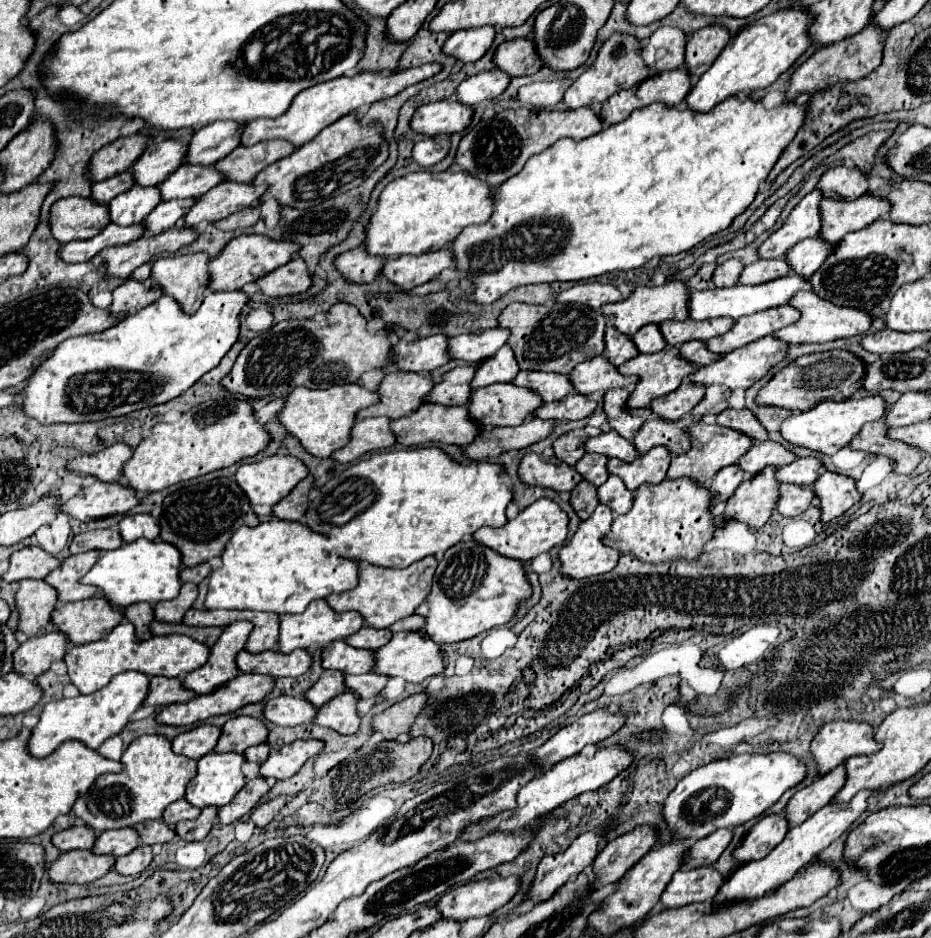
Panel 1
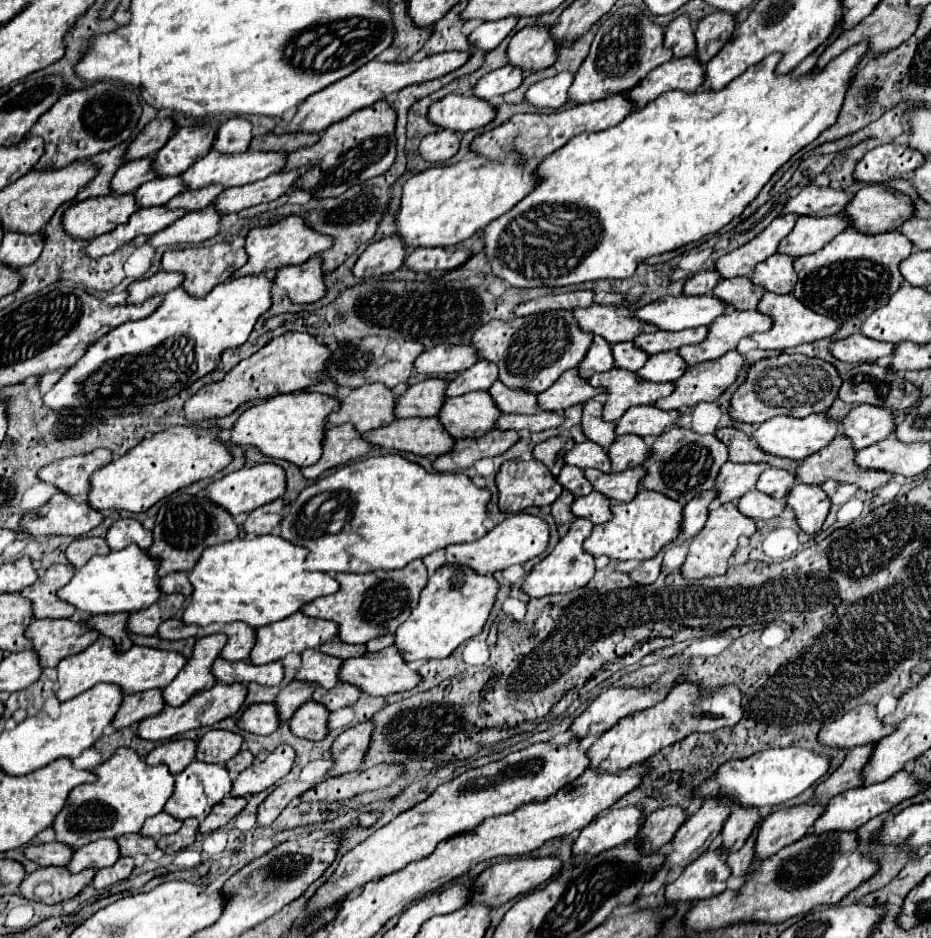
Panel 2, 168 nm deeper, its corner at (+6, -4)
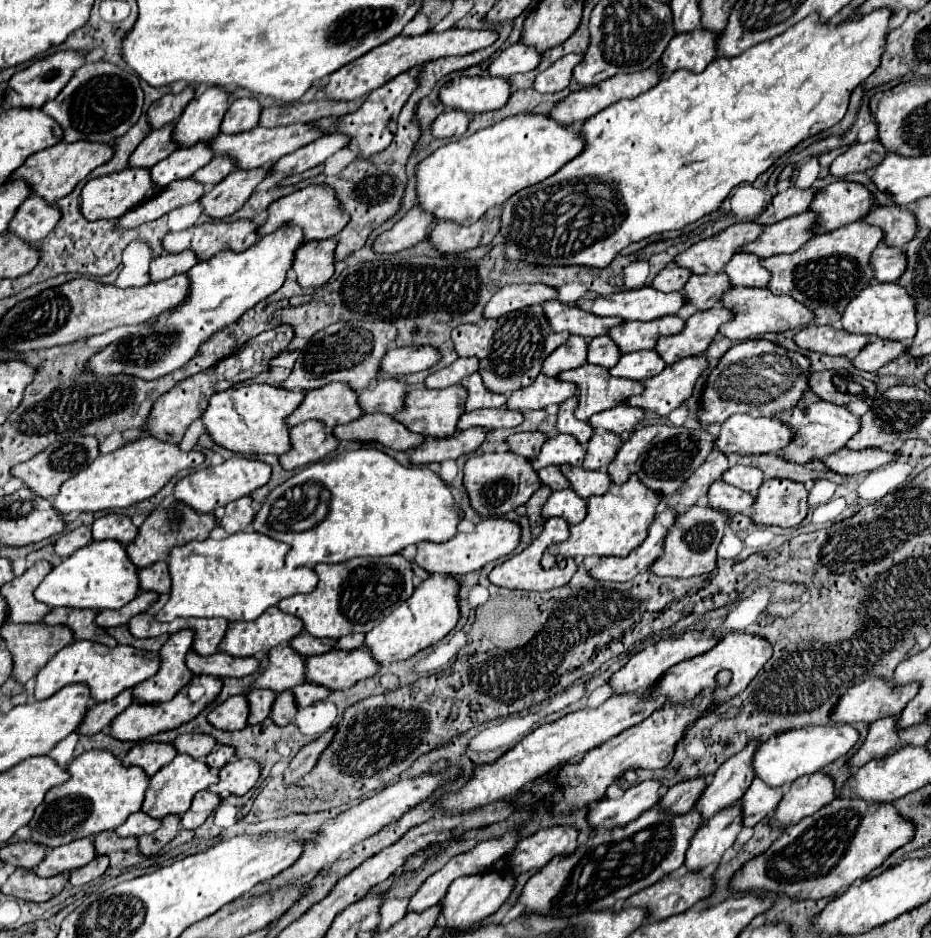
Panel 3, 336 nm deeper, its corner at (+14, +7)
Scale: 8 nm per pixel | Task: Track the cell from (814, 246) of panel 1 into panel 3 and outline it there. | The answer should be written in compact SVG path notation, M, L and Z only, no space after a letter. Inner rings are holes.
M736 253L726 263L724 273L734 287L766 287L770 281L770 273L760 265L760 259L750 253Z

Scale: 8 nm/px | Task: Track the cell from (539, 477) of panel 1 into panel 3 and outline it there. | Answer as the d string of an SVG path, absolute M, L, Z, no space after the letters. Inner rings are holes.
M506 451L506 453L472 455L464 465L464 487L472 509L482 519L496 519L524 505L532 497L532 493L540 487L540 481L528 459Z

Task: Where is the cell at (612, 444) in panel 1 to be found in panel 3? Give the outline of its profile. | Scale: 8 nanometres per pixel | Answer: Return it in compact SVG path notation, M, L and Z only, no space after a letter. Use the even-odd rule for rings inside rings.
M556 435L556 437L548 439L542 445L540 455L534 461L530 461L530 463L532 463L532 467L536 471L544 469L548 465L564 465L564 463L568 463L568 465L582 465L584 455L586 455L584 445L580 445L574 437Z

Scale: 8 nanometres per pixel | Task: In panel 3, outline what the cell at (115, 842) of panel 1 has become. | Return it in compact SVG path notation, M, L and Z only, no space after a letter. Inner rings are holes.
M84 837L82 841L72 841L70 845L48 849L46 857L34 869L34 873L38 877L54 877L60 873L70 873L70 871L90 863L94 857L96 857L96 851L94 851L92 839Z

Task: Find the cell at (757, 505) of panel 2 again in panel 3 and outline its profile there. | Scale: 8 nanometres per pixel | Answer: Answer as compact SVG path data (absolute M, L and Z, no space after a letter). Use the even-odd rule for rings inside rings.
M716 481L710 485L706 493L706 505L716 509L716 511L726 511L726 513L742 513L746 515L748 509L752 507L754 497L742 489L736 489L732 485L726 485L724 481Z

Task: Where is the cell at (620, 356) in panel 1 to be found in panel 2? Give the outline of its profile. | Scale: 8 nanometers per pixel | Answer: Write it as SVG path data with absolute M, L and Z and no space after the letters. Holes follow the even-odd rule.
M594 336L592 346L578 368L580 368L580 376L584 378L590 378L596 372L608 372L610 368L614 368L614 356L610 352L610 344L606 344L602 336Z

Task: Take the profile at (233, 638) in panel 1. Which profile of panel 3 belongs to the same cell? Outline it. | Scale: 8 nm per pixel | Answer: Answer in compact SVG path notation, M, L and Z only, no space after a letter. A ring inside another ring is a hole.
M182 629L170 635L170 639L162 645L158 653L162 657L158 673L132 689L134 701L164 703L172 699L192 679L192 673L186 669L184 663L186 653L192 649L192 641L194 633L190 633L190 629Z

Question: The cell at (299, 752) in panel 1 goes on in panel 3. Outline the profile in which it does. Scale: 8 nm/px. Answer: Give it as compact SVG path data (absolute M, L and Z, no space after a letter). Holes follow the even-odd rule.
M234 759L226 763L218 773L218 783L210 785L208 791L216 795L246 795L260 777L260 765L252 759Z

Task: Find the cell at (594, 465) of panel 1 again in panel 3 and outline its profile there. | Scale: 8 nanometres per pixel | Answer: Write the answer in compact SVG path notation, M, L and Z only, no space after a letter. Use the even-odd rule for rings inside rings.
M554 465L538 471L538 477L540 477L540 483L546 485L546 487L550 487L552 491L560 491L560 489L566 489L566 487L570 485L570 483L566 481L566 477L564 477L564 475L558 471L558 467L554 467Z

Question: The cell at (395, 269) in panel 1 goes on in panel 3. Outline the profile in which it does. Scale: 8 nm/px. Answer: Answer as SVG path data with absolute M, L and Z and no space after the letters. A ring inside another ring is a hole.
M502 207L490 209L480 221L474 225L450 225L442 223L436 225L430 233L430 241L440 253L462 253L466 249L474 249L478 245L488 245L500 229L500 217L502 217Z

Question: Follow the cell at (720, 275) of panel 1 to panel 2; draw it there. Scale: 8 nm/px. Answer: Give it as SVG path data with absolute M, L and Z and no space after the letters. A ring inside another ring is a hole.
M708 270L708 272L700 272L694 274L686 286L684 286L684 294L712 294L714 286L720 282L720 276L716 270Z

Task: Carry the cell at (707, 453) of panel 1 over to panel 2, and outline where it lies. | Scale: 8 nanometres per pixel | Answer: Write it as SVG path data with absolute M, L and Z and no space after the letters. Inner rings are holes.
M670 428L656 438L650 446L652 456L646 464L646 478L642 480L644 488L662 492L682 504L690 502L704 490L714 486L714 480L720 472L720 466L728 460L728 448L714 434L698 434L686 428Z

